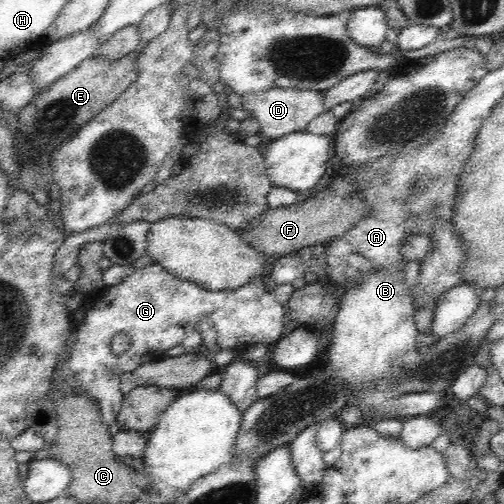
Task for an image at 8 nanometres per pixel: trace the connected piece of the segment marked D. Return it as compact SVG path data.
M294 87L267 89L262 92L250 92L242 101L243 109L249 113L249 117L256 118L260 124L259 128L262 128L262 134L270 140L280 138L289 132L306 130L307 124L315 116L322 115L328 110L323 103L323 94L318 91L300 91Z

